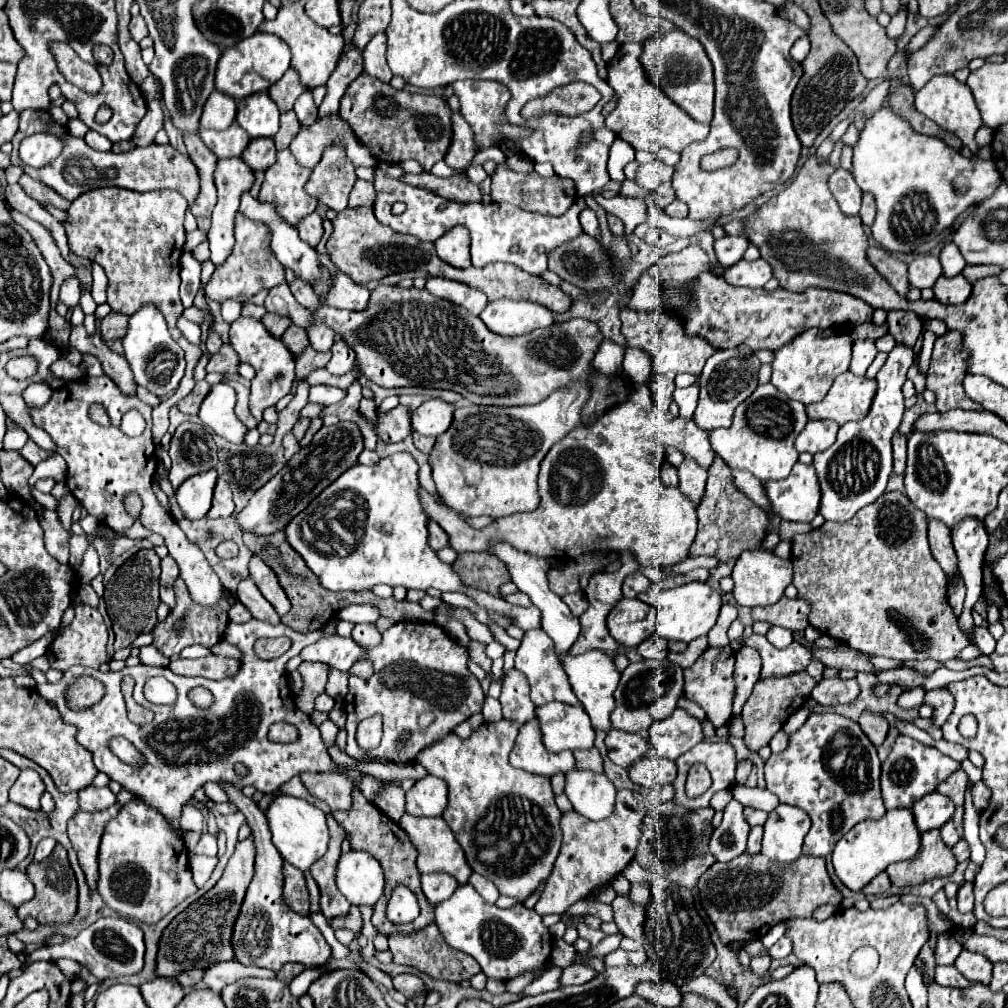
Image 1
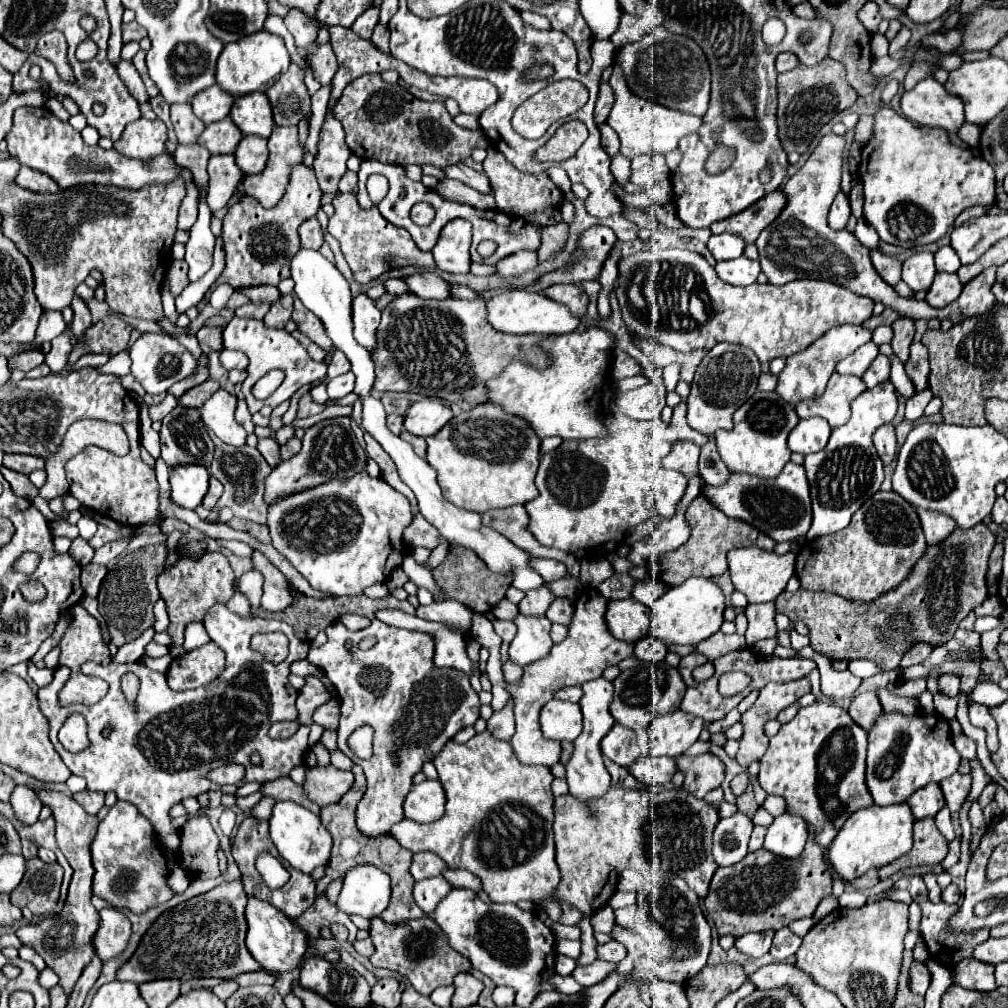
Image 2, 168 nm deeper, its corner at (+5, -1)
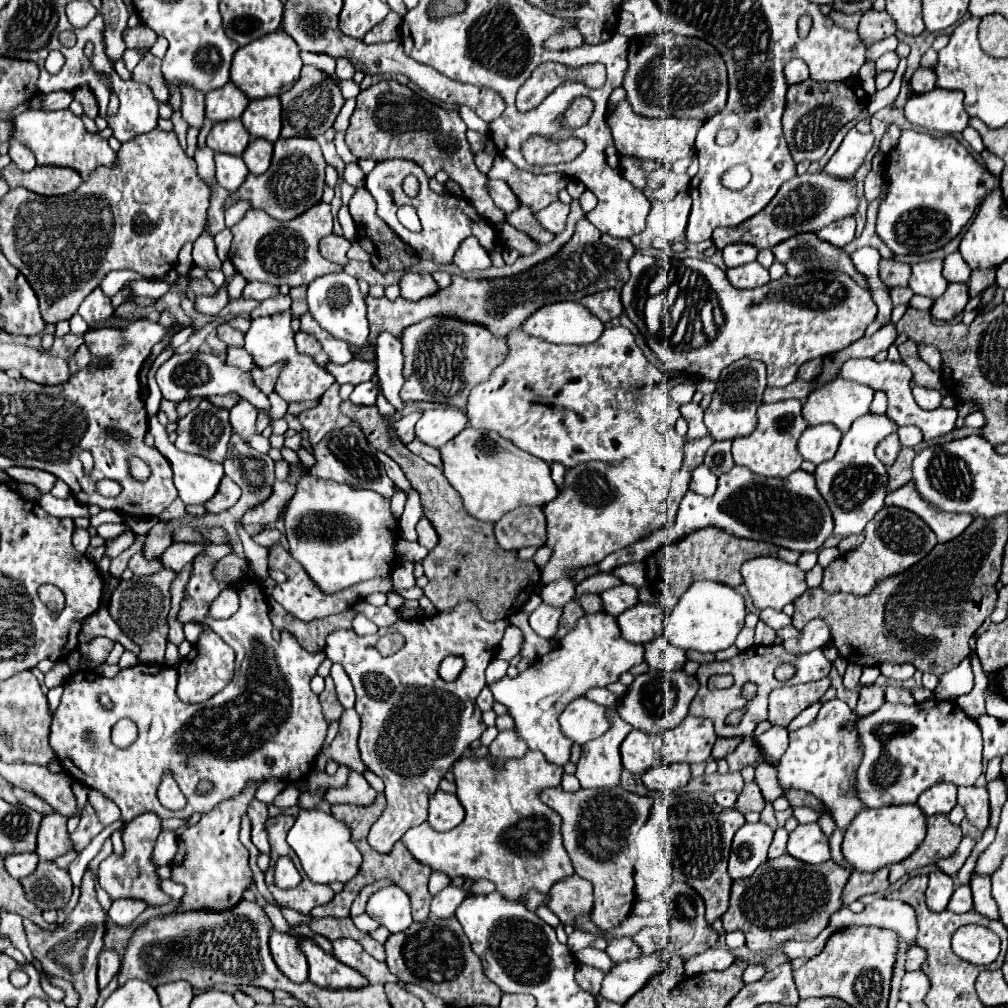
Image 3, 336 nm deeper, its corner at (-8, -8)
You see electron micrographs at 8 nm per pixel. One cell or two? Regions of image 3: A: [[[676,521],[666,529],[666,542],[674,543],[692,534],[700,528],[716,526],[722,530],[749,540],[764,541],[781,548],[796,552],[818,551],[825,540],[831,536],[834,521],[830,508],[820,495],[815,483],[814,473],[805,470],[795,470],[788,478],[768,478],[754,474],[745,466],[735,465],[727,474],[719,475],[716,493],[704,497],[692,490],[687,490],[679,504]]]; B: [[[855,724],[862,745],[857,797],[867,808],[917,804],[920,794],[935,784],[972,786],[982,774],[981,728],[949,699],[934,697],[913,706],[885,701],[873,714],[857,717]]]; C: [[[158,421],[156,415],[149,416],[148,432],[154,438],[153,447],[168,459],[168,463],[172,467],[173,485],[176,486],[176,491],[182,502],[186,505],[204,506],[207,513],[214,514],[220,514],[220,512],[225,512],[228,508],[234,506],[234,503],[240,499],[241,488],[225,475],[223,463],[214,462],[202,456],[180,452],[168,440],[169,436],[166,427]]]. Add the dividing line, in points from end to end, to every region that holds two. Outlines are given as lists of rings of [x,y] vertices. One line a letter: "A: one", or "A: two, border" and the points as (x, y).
A: one
B: one
C: two, border (225, 475), (219, 481), (219, 486), (214, 495), (203, 505)

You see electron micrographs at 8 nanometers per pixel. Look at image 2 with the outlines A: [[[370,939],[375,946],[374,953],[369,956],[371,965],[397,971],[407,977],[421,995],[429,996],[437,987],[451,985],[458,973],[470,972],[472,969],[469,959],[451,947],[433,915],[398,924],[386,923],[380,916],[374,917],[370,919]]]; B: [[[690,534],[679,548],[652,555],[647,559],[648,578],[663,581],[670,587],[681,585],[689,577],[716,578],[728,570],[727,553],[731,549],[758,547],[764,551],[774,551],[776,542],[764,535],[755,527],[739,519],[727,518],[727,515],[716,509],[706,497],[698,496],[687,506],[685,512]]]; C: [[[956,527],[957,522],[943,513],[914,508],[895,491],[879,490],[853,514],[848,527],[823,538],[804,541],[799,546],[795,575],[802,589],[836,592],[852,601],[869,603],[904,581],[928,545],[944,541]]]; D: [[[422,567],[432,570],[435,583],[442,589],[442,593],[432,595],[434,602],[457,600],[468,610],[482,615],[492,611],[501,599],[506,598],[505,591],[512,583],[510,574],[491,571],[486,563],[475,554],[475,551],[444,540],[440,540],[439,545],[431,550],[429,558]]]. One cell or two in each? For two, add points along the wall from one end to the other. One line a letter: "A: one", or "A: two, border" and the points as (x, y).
A: one
B: one
C: two, border (915, 508), (914, 511), (920, 522), (924, 539), (928, 544)
D: two, border (450, 544), (444, 559), (432, 570)

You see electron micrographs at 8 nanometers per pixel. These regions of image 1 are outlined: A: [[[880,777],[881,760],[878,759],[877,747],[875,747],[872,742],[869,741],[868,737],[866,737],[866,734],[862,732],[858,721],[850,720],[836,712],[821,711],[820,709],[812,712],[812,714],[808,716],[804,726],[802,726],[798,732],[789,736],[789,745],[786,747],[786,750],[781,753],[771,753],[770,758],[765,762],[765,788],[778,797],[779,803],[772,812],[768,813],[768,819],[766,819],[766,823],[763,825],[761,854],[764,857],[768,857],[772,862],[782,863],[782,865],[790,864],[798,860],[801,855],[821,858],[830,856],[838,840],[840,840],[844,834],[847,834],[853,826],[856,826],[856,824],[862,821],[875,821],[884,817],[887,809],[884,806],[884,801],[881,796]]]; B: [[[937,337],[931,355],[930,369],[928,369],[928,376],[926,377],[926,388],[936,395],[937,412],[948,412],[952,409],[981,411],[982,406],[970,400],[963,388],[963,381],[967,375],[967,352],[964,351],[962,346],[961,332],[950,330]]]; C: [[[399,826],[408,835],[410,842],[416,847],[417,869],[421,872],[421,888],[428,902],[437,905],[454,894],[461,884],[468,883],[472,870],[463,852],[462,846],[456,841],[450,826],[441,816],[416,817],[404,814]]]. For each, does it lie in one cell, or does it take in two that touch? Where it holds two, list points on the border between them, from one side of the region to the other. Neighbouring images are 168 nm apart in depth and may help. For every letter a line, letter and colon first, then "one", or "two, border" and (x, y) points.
A: two, border (779, 803), (783, 802), (799, 807), (809, 818), (810, 826), (801, 845), (803, 854)
B: one
C: two, border (421, 874), (430, 871), (445, 871), (459, 884)

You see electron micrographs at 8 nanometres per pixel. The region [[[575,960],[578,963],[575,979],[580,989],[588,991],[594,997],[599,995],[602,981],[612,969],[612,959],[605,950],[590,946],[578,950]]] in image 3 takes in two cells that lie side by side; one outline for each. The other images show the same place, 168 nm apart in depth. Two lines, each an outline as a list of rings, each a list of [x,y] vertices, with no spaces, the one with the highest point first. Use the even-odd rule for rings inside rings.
[[[587,947],[578,950],[575,954],[575,960],[579,965],[588,965],[596,969],[604,970],[608,973],[612,969],[612,959],[606,954],[605,950],[599,948]]]
[[[577,965],[575,979],[581,990],[597,996],[600,993],[602,981],[607,973],[588,965]]]

